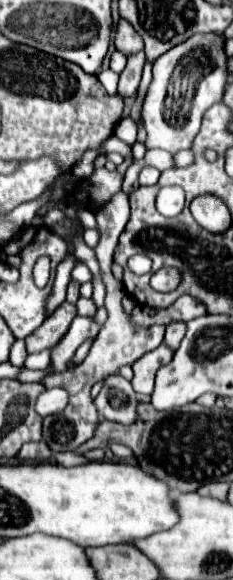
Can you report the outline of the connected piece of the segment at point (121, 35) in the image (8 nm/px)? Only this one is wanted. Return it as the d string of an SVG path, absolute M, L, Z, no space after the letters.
M124 18L118 20L118 26L116 26L116 34L114 34L114 44L118 50L122 50L126 56L138 52L144 48L144 42L140 38L140 34L132 28L132 24Z

